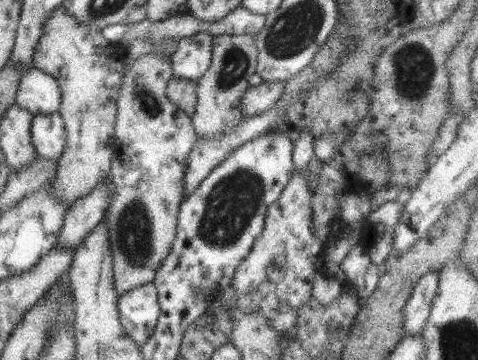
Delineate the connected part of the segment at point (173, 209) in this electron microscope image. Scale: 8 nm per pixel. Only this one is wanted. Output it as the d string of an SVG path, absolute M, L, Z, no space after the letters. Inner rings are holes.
M154 52L144 54L138 57L124 57L124 69L122 78L122 85L118 92L118 99L116 100L116 125L114 126L114 136L117 145L116 152L114 152L113 160L111 161L111 168L109 171L109 177L111 177L114 185L115 192L113 193L111 203L108 208L108 214L106 214L107 221L107 237L111 243L111 252L113 255L113 284L114 289L117 291L119 297L134 289L135 287L149 284L154 281L156 270L159 268L162 260L166 259L166 256L172 249L174 238L176 237L176 230L178 225L178 214L180 211L180 204L186 199L185 189L185 171L187 168L187 159L190 155L191 149L194 143L196 143L196 133L194 131L191 118L188 117L183 111L180 111L176 105L174 105L166 95L167 81L170 81L173 76L172 64L166 56L159 56Z

